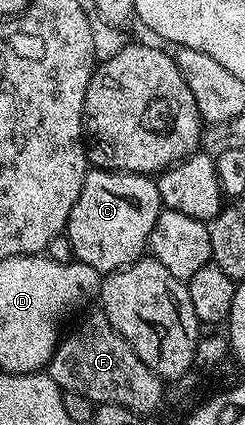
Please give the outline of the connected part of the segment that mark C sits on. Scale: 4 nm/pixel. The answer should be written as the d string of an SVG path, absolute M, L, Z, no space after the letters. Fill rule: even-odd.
M88 169L65 231L76 259L100 272L122 270L131 265L144 257L160 209L159 188L154 177L121 170Z

